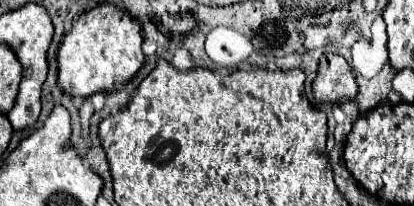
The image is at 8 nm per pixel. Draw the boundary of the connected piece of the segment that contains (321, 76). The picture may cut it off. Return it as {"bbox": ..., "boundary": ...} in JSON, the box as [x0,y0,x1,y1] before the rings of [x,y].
{"bbox":[312,53,358,103],"boundary":[[[326,53],[320,57],[318,75],[312,83],[312,89],[318,103],[340,103],[342,99],[354,99],[358,93],[358,85],[350,65],[342,55],[336,53]]]}

